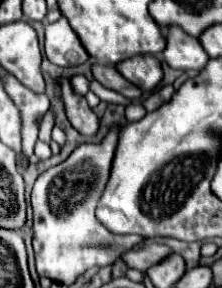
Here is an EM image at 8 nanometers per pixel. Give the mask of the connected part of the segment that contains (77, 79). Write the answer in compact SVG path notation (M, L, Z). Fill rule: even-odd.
M75 75L70 79L73 91L78 95L86 95L89 91L90 81L83 75Z

